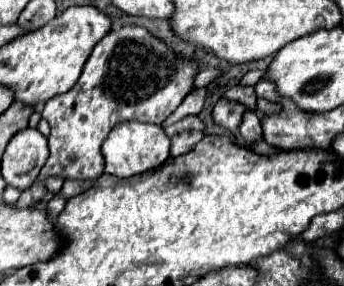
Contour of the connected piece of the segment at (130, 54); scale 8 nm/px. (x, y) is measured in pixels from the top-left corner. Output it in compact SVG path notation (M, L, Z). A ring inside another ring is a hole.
M125 25L109 31L93 49L75 87L45 103L41 117L51 125L49 159L39 177L29 187L33 205L43 201L47 179L61 177L95 181L105 171L101 145L109 131L121 121L141 121L161 125L193 89L197 65L179 59L163 41L155 39L145 27Z

